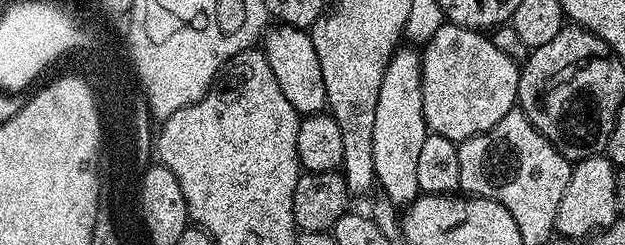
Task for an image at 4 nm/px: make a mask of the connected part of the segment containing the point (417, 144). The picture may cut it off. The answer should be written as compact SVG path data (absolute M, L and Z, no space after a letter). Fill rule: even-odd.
M398 48L387 63L375 106L374 175L380 192L396 207L411 204L421 193L418 160L427 132L421 90L421 53L405 48Z

